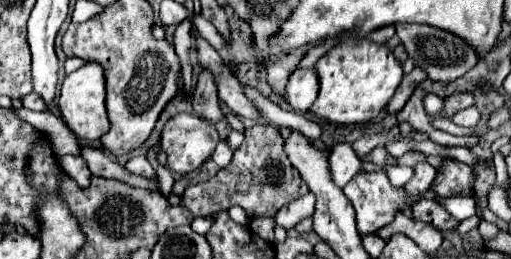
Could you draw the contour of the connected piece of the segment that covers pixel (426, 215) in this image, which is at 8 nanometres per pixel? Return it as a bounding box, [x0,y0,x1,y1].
[411,201,459,231]

